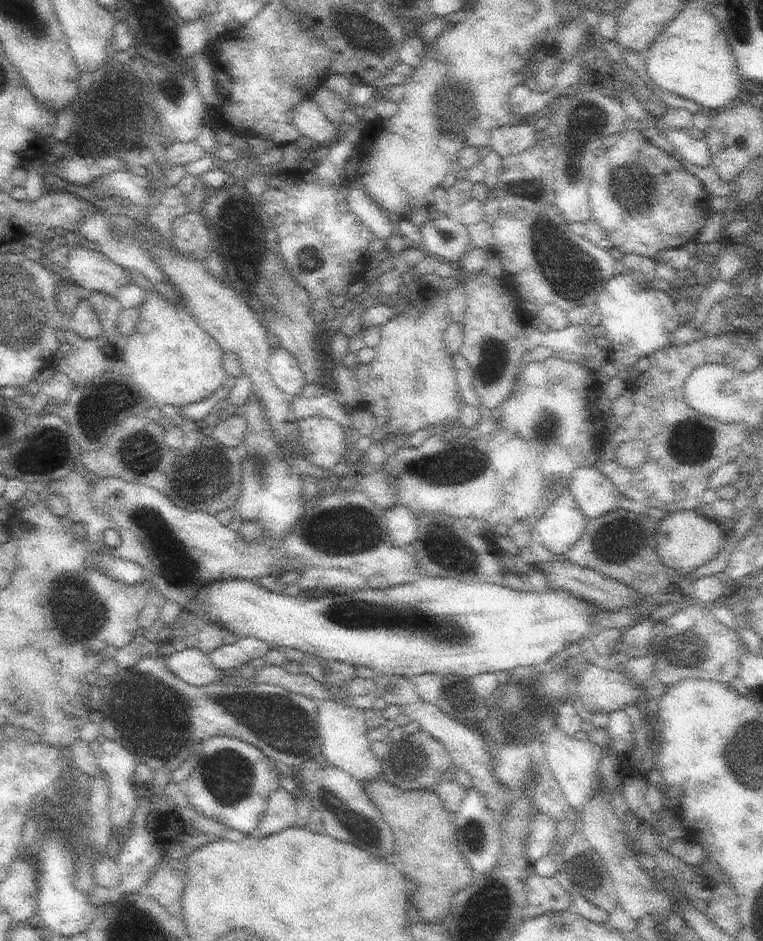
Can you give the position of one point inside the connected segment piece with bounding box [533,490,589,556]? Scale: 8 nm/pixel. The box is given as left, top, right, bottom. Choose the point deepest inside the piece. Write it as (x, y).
(562, 524)

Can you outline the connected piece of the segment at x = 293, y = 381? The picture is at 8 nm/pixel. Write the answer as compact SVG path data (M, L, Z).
M279 346L277 350L273 350L273 354L267 362L267 368L269 368L271 382L279 392L283 392L289 398L301 396L303 388L307 386L307 378L301 372L301 368L297 366L297 362L293 360L293 356L287 354L285 348Z

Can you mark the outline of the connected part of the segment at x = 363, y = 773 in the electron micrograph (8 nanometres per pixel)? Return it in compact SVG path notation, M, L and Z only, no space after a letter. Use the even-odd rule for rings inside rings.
M317 700L315 708L317 708L315 724L317 724L319 744L321 744L321 754L325 756L329 766L339 768L341 772L345 772L357 782L379 780L383 776L383 762L375 758L371 752L371 744L367 740L367 728L363 720L363 710L357 710L353 706L343 706L331 700Z

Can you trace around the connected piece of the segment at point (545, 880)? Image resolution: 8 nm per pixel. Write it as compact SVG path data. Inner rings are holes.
M531 870L525 878L525 892L527 892L531 916L543 914L543 912L563 912L563 910L571 912L569 894L551 876L535 874Z

